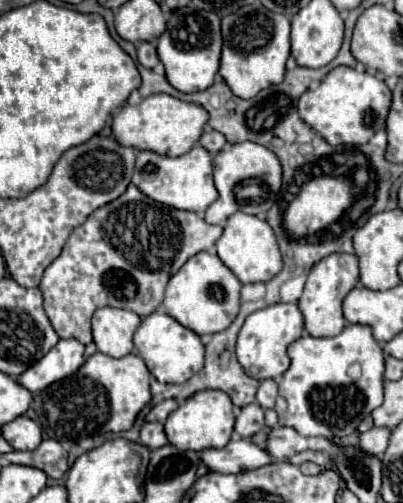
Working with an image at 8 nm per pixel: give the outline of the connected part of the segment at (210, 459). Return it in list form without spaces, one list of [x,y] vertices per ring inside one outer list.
[[[232,439],[224,449],[202,451],[202,463],[218,473],[244,473],[270,465],[274,459],[264,447],[248,439]]]

